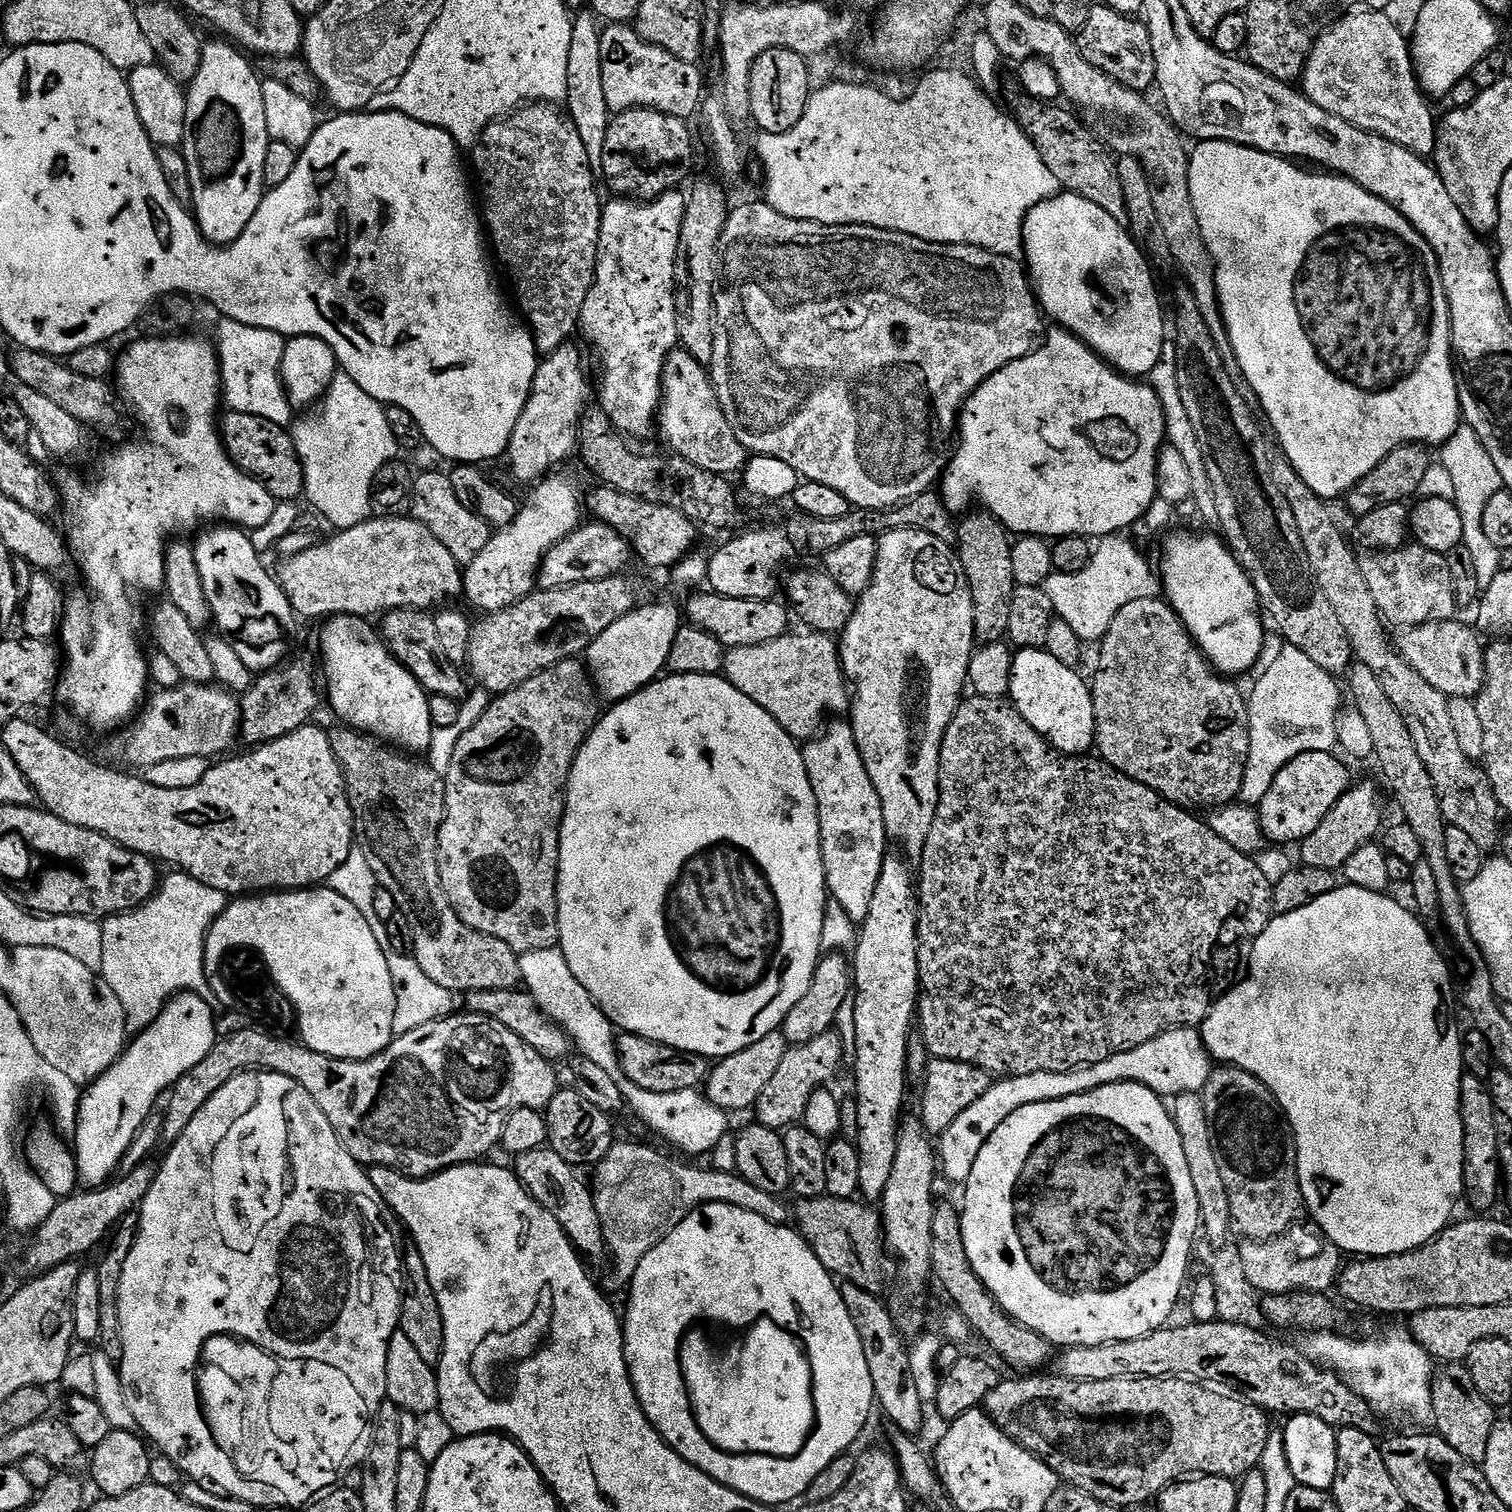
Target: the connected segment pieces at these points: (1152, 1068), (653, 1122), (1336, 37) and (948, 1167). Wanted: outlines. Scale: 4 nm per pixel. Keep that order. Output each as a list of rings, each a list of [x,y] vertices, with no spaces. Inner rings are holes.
[[[1190,1024],[1176,1025],[1137,1047],[1125,1049],[1115,1055],[1115,1060],[1121,1079],[1144,1082],[1162,1098],[1168,1098],[1168,1095],[1176,1098],[1185,1094],[1201,1093],[1214,1067],[1203,1033]]]
[[[623,1079],[620,1096],[632,1107],[632,1112],[652,1132],[657,1132],[668,1144],[673,1144],[688,1156],[704,1156],[724,1140],[728,1132],[729,1113],[712,1103],[703,1091],[681,1088],[671,1092],[655,1092],[638,1086],[638,1082]]]
[[[1378,10],[1378,12],[1348,12],[1345,14],[1344,17],[1341,18],[1341,20],[1334,21],[1333,24],[1330,25],[1329,28],[1325,30],[1325,32],[1321,31],[1319,33],[1319,35],[1317,35],[1316,43],[1312,45],[1312,52],[1308,56],[1308,63],[1306,65],[1306,80],[1307,80],[1307,76],[1308,76],[1308,88],[1306,88],[1306,95],[1309,99],[1311,99],[1319,107],[1321,107],[1322,110],[1328,111],[1334,115],[1338,115],[1348,121],[1364,122],[1362,120],[1373,120],[1374,123],[1385,124],[1386,127],[1393,128],[1393,130],[1396,132],[1404,132],[1404,138],[1402,138],[1403,143],[1405,145],[1410,146],[1411,150],[1413,150],[1413,152],[1415,152],[1420,157],[1423,157],[1423,158],[1431,157],[1431,155],[1430,155],[1431,152],[1433,151],[1435,153],[1437,151],[1437,148],[1438,148],[1438,116],[1435,116],[1435,114],[1432,113],[1432,108],[1430,105],[1428,105],[1427,98],[1424,97],[1425,89],[1422,87],[1422,84],[1421,84],[1422,89],[1420,89],[1420,84],[1418,81],[1416,81],[1416,79],[1418,79],[1418,73],[1416,71],[1415,64],[1413,64],[1413,62],[1412,62],[1412,49],[1410,47],[1409,37],[1400,32],[1398,26],[1396,26],[1394,24],[1394,22],[1390,19],[1390,17],[1388,17],[1387,13],[1384,10]]]
[[[1045,1071],[1016,1074],[1011,1077],[1013,1080],[1000,1078],[996,1085],[988,1086],[972,1105],[962,1110],[950,1126],[939,1133],[941,1136],[940,1144],[938,1140],[938,1164],[942,1169],[943,1179],[945,1176],[950,1183],[957,1186],[967,1184],[970,1170],[978,1154],[982,1154],[982,1146],[986,1146],[990,1134],[994,1134],[994,1130],[998,1130],[998,1126],[1002,1126],[1002,1122],[1006,1122],[1006,1118],[1014,1114],[1014,1110],[1033,1104],[1035,1100],[1047,1100],[1057,1095],[1056,1080],[1052,1076],[1054,1075],[1051,1071]]]

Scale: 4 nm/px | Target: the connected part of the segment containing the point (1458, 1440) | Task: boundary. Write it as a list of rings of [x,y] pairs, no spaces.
[[[1441,1363],[1432,1380],[1432,1413],[1433,1421],[1440,1428],[1440,1434],[1449,1446],[1467,1460],[1482,1460],[1486,1454],[1487,1440],[1497,1422],[1497,1409],[1484,1398],[1465,1363]]]

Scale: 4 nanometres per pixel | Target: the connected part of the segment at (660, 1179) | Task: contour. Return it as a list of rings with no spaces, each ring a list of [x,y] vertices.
[[[613,1143],[594,1171],[596,1208],[604,1224],[607,1255],[624,1278],[631,1278],[638,1270],[638,1262],[656,1247],[662,1233],[673,1223],[676,1207],[692,1210],[708,1202],[712,1196],[736,1196],[736,1192],[744,1192],[744,1188],[736,1188],[732,1180],[724,1180],[727,1172],[703,1172],[688,1164],[675,1164],[648,1144]]]

